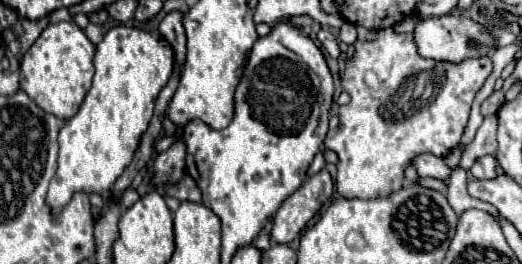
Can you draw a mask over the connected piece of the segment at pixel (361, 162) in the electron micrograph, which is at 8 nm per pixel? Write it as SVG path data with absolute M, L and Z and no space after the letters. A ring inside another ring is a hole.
M394 28L378 30L376 40L358 40L354 48L356 50L346 62L342 76L342 88L350 94L352 100L350 104L340 106L340 126L328 130L324 146L334 150L340 158L336 188L342 198L380 198L402 188L404 168L412 162L412 156L444 156L460 142L464 126L468 124L472 100L488 78L492 62L488 56L466 58L458 64L426 60L418 56L412 40L406 34L398 34Z

